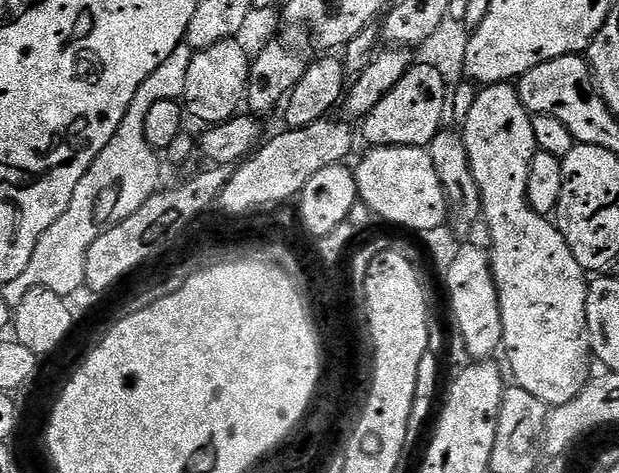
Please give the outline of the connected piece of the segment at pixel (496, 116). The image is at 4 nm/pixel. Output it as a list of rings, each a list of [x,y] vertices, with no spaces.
[[[516,84],[486,85],[480,92],[469,105],[463,136],[475,183],[481,189],[480,216],[485,217],[485,225],[489,228],[487,252],[501,308],[505,336],[503,354],[509,360],[512,380],[531,391],[531,395],[535,395],[546,405],[554,407],[579,396],[585,382],[591,377],[587,331],[587,274],[579,267],[579,263],[575,263],[575,255],[571,255],[571,247],[557,230],[556,224],[529,206],[527,175],[531,159],[539,150],[535,143],[533,117],[521,102]]]

